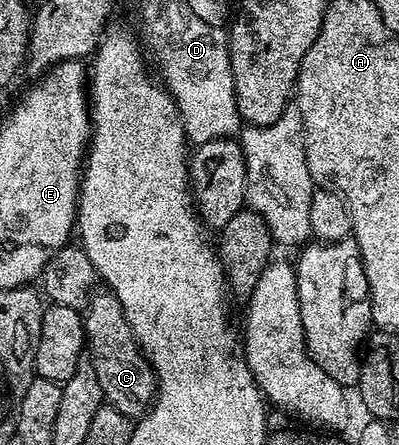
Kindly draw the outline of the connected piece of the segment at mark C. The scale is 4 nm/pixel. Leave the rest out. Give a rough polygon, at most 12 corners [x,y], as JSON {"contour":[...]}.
{"contour":[[115,294],[82,310],[86,358],[105,403],[136,420],[156,374]]}

